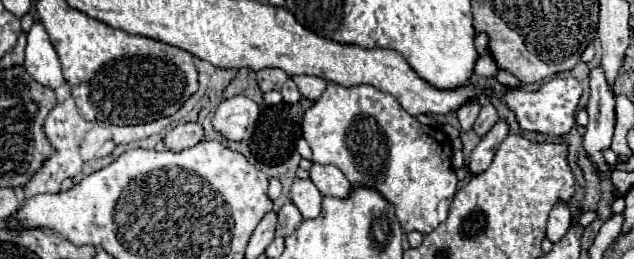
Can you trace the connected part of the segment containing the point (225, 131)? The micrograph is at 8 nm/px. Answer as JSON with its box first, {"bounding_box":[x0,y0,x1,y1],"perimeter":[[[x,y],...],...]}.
{"bounding_box":[212,95,260,141],"perimeter":[[[236,95],[218,105],[212,117],[212,127],[230,141],[246,141],[254,131],[258,115],[260,109],[252,99],[246,95]]]}

